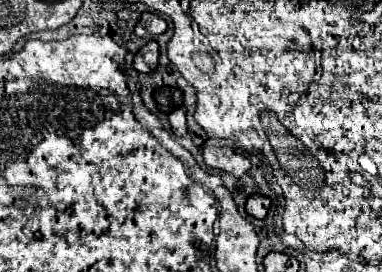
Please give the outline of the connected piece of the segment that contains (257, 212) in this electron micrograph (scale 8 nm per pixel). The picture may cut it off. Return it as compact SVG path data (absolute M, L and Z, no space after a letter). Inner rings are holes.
M252 195L246 201L246 213L256 219L264 219L268 213L268 207L270 207L270 199L264 195Z

